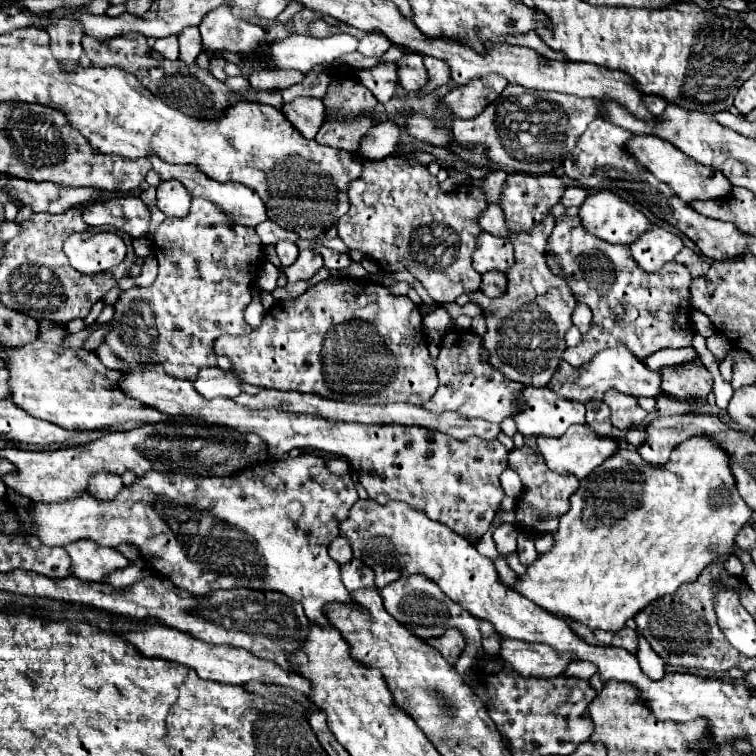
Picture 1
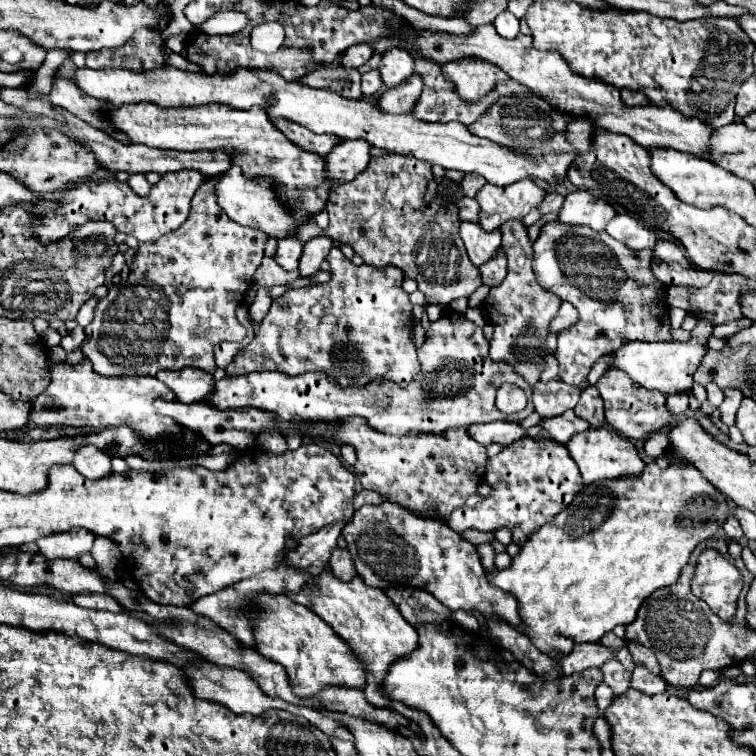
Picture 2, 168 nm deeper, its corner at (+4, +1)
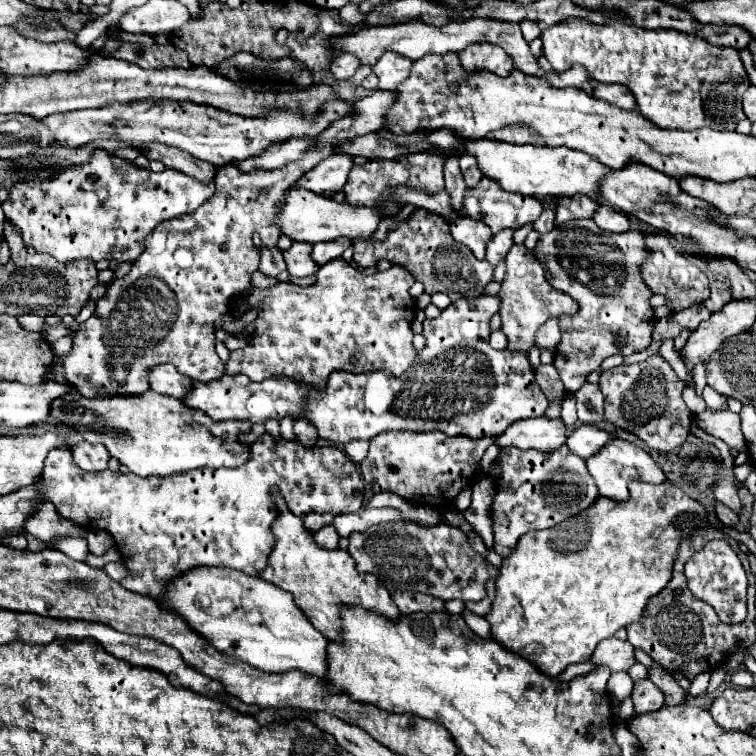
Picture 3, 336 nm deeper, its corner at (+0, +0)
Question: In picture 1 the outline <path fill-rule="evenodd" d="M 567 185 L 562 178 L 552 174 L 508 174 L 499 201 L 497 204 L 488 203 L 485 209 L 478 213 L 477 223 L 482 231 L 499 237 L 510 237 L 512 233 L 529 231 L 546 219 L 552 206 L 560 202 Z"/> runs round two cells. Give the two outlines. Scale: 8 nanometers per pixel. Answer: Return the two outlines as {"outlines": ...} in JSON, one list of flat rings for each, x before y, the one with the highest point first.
{"outlines":[[[508,174,497,202,498,207,501,207,502,215,504,215,506,231,512,234,529,231,537,226,541,220,546,219,552,206,560,202,567,185,562,178,552,174]],[[488,203,485,209,478,213,477,223,484,232,493,233,499,237,510,237,511,235,509,231,506,231,504,215,497,204]]]}

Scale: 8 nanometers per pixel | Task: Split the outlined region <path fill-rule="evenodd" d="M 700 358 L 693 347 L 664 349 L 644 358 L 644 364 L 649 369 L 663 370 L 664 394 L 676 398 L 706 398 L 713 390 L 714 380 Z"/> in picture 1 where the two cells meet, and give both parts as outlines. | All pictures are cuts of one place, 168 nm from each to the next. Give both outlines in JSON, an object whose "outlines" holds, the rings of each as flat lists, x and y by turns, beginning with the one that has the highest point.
{"outlines":[[[693,347,685,349,664,349,644,358,644,364,649,369,664,369,664,367,684,364,684,362,695,362,700,360,699,352]],[[700,360,664,367,662,389,676,398,706,398,713,390,713,376]]]}

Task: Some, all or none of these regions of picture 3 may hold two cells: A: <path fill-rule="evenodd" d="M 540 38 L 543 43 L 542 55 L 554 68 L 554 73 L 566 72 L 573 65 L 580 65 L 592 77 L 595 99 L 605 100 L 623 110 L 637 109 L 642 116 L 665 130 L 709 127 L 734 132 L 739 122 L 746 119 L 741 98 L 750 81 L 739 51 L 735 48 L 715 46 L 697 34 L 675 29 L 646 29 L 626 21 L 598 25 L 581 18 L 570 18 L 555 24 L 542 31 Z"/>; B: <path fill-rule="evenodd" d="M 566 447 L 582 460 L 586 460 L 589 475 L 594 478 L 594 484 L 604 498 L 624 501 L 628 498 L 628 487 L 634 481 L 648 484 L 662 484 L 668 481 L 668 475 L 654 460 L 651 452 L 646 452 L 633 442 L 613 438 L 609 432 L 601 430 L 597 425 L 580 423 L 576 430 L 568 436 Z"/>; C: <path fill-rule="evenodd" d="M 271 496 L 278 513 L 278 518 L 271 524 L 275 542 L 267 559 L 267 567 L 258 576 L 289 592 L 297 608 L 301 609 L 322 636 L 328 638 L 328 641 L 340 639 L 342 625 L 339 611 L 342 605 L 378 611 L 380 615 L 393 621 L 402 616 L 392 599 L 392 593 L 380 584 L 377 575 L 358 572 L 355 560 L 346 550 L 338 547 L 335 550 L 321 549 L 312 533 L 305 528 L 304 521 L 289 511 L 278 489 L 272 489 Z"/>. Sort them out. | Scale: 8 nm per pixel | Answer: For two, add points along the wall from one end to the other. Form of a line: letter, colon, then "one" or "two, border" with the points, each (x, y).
A: two, border (594, 84), (596, 82), (621, 83), (632, 95), (637, 108)
B: two, border (614, 439), (611, 439), (586, 461)
C: one

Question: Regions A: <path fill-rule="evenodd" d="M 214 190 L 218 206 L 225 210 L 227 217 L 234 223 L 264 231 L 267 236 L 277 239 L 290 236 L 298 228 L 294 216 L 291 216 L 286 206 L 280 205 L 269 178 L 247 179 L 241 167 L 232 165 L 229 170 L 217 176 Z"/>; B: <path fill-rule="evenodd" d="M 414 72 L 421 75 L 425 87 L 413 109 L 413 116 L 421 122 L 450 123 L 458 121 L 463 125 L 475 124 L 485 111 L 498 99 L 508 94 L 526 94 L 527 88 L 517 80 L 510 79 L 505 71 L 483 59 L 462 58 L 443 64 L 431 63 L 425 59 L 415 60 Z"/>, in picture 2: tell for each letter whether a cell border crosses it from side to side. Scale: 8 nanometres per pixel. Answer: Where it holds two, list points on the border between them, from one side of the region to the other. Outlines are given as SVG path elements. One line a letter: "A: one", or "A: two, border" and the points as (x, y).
A: one
B: two, border (440, 64), (442, 75), (467, 102), (475, 102), (499, 81), (508, 79)

